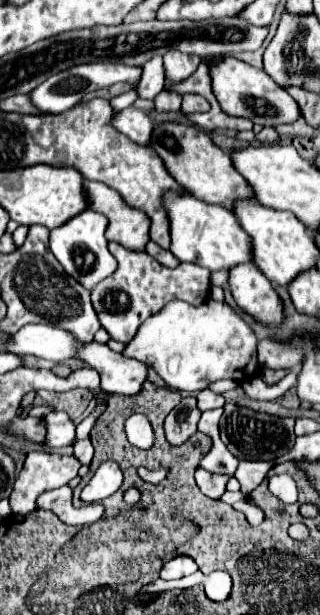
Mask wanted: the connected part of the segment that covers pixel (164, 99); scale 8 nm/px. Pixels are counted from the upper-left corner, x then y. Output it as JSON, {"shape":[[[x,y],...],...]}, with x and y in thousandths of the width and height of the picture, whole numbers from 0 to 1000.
{"shape":[[[506,146],[488,159],[481,159],[481,169],[488,169],[488,182],[531,182],[531,179],[563,179],[563,169],[569,169],[569,156],[550,153],[550,150],[525,150],[525,146]]]}

